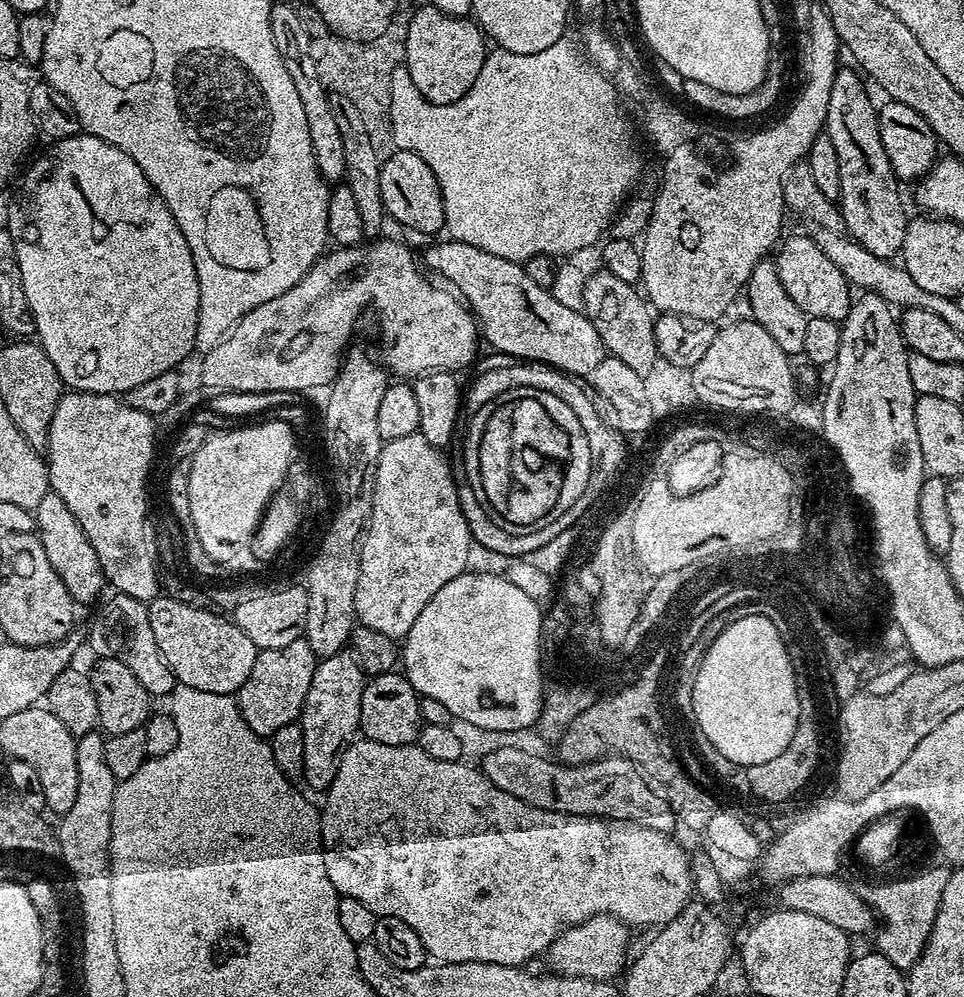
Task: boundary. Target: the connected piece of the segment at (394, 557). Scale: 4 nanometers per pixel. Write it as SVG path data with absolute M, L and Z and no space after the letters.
M419 432L406 434L406 438L394 438L387 441L381 447L380 457L378 458L378 474L374 478L374 506L368 519L368 525L364 528L364 538L360 541L360 569L358 570L358 590L354 594L354 606L356 607L356 619L359 623L370 626L370 630L379 630L380 633L386 634L391 640L399 641L408 635L410 626L414 626L414 621L418 614L422 614L422 609L446 582L458 578L469 567L468 555L474 549L472 532L468 529L468 523L464 517L464 511L458 498L456 480L452 476L452 465L449 457L441 449L430 446L426 438L422 438Z

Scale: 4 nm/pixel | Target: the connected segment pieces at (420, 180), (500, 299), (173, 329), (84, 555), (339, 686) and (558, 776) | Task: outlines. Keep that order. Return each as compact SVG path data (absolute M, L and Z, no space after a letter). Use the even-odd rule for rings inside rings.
M393 151L391 156L383 157L380 166L381 198L385 213L392 216L400 224L413 228L416 232L425 232L435 237L436 231L444 228L444 203L442 190L438 186L438 178L434 178L434 170L418 158L413 152Z
M443 239L432 242L437 244L430 245L424 256L422 252L423 267L429 273L437 272L441 281L449 280L444 282L468 305L483 339L485 336L497 353L524 362L540 361L576 378L588 377L590 370L602 362L606 349L587 316L581 310L562 306L549 289L538 286L526 274L523 263L486 254L478 246L470 246L470 242Z
M87 134L57 140L47 146L49 148L36 161L33 159L23 169L15 185L16 193L12 196L12 205L8 208L6 221L10 238L14 238L14 254L18 254L18 270L22 274L26 302L36 323L35 335L38 337L39 345L49 356L50 362L54 364L54 369L69 389L78 392L123 394L141 382L154 378L154 374L173 371L180 366L176 364L182 363L188 355L193 355L200 297L194 258L190 254L190 246L186 246L182 230L178 230L178 222L174 222L174 214L170 214L166 202L156 193L154 186L150 186L146 174L138 170L138 162L134 162L130 154L122 154L118 146L110 146L110 142L102 142L102 138L94 138Z
M51 490L45 494L42 502L39 502L34 515L42 550L46 550L46 558L50 558L50 566L54 566L54 574L62 578L62 583L66 586L66 590L70 590L72 599L77 605L84 606L92 603L95 605L105 595L106 581L98 554L94 546L90 546L90 538L86 538L78 518L70 514L66 502L62 502L62 498L58 498L58 494Z
M351 651L325 656L317 663L298 721L302 730L305 785L326 790L334 782L334 774L338 774L338 762L342 762L342 754L352 743L360 726L365 683L364 671L352 657Z
M496 748L485 754L482 771L487 780L498 786L498 790L506 790L506 794L514 794L514 798L535 808L571 816L628 820L631 824L646 826L646 830L665 834L677 830L675 812L670 810L663 793L623 756L608 754L591 764L571 766L553 760L535 756L524 748Z

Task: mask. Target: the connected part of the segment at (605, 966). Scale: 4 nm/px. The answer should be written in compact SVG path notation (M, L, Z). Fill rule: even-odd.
M591 916L589 920L583 920L580 924L573 924L572 927L563 929L546 952L547 958L552 959L551 971L561 976L584 976L587 980L611 981L619 977L626 964L624 947L628 944L628 932L629 929L612 916Z

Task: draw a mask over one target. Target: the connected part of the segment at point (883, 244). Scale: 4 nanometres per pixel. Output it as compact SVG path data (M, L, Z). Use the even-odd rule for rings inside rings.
M841 67L834 86L830 86L830 110L826 110L824 127L838 153L838 171L842 178L838 207L847 235L870 250L870 254L892 258L904 247L910 216L904 213L901 181L896 179L886 150L882 150L878 108L875 103L872 105L867 87L865 77L855 67Z

